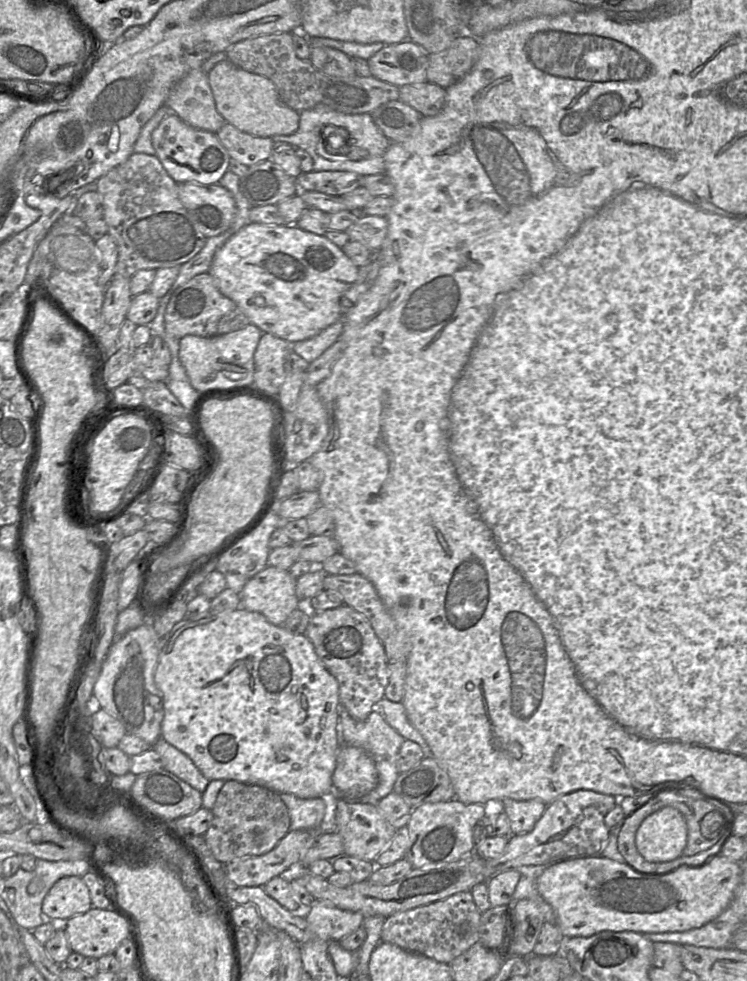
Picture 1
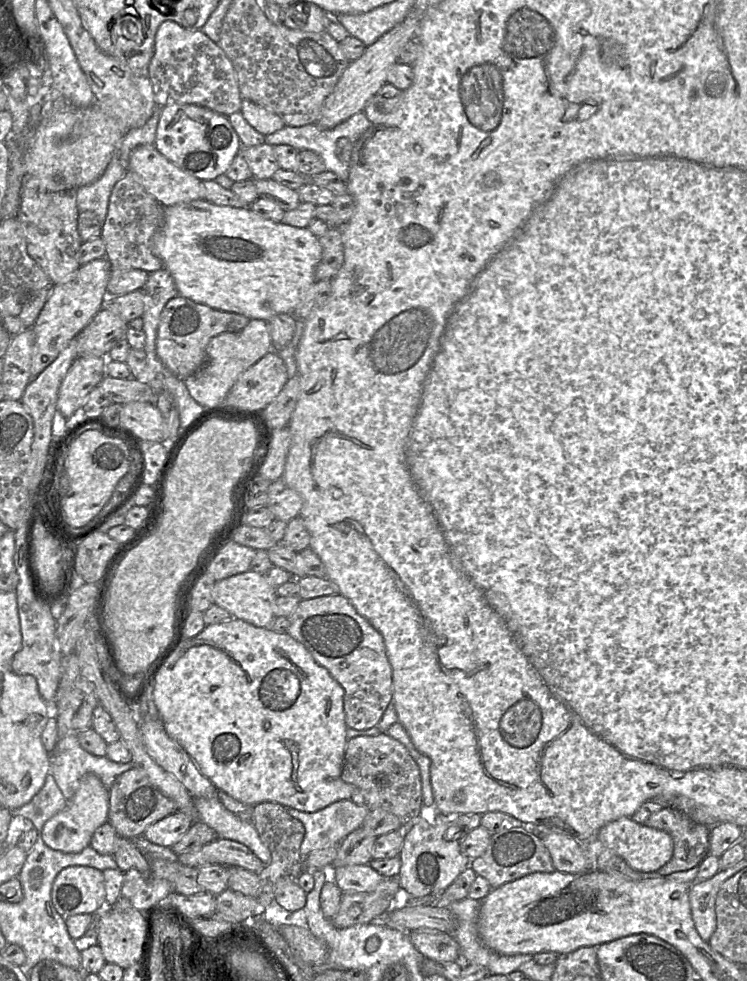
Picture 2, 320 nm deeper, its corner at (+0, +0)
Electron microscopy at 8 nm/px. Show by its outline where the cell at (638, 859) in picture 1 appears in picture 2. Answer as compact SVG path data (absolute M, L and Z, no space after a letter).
M664 807L662 810L650 815L648 819L641 824L663 830L667 832L673 840L672 858L657 871L662 876L698 867L700 863L710 855L710 827L691 820L688 815L677 809Z

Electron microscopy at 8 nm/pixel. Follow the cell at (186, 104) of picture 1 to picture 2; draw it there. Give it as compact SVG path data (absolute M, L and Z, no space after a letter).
M163 22L155 36L155 52L148 66L157 107L177 104L191 104L211 109L229 116L241 109L242 97L239 91L235 69L225 52L202 31L189 31L175 22Z

